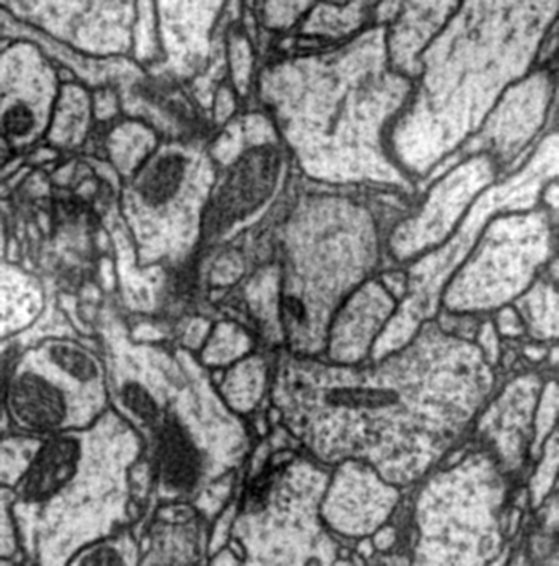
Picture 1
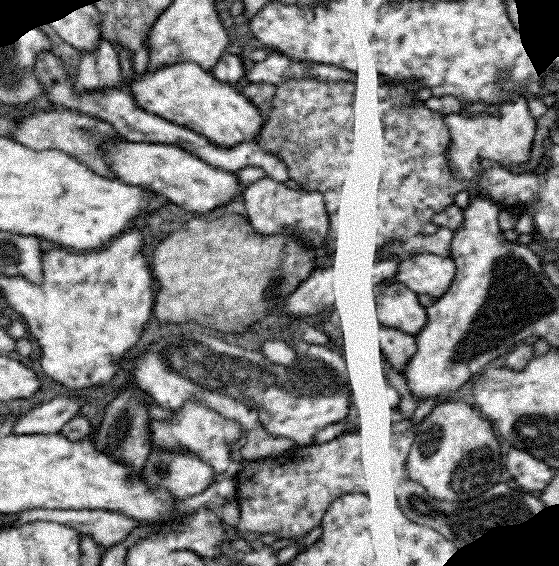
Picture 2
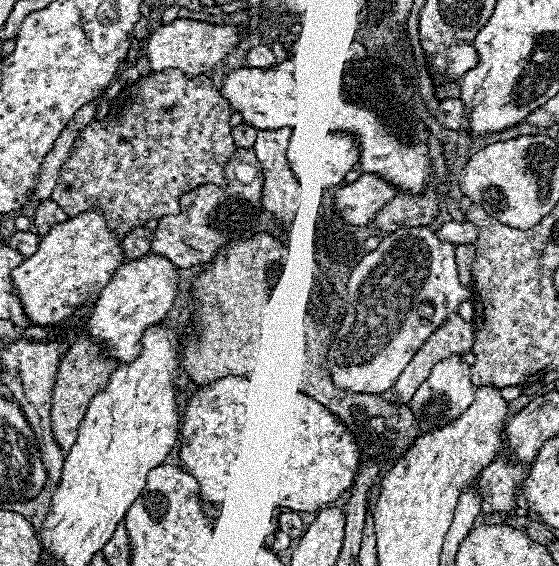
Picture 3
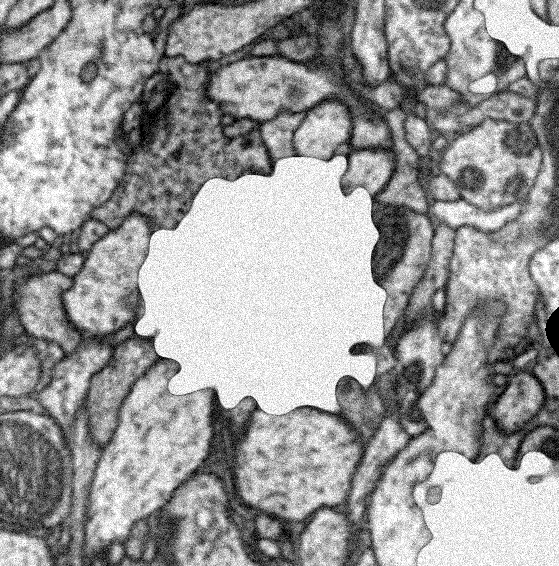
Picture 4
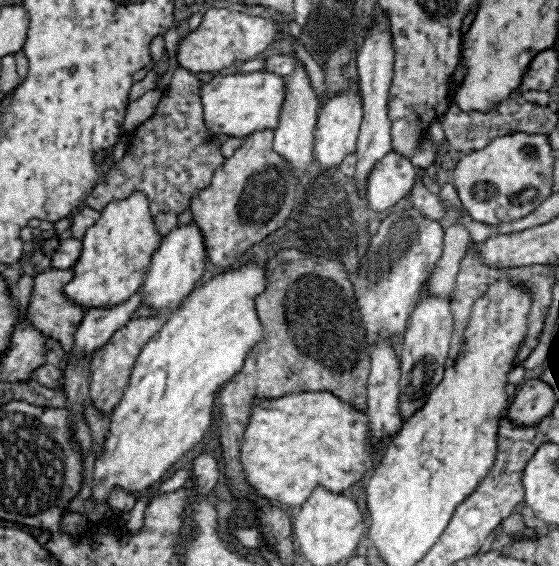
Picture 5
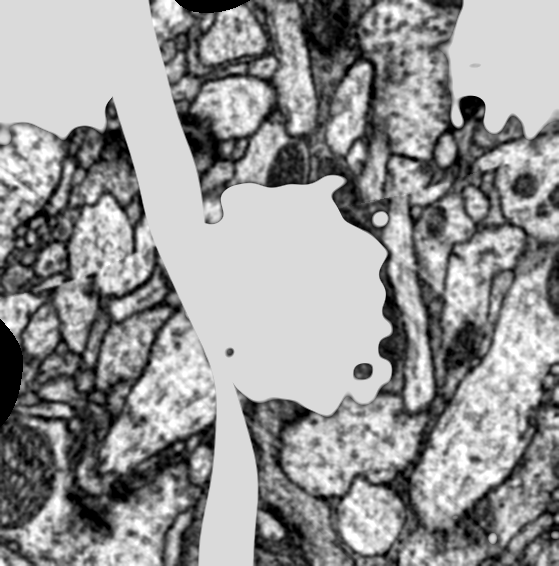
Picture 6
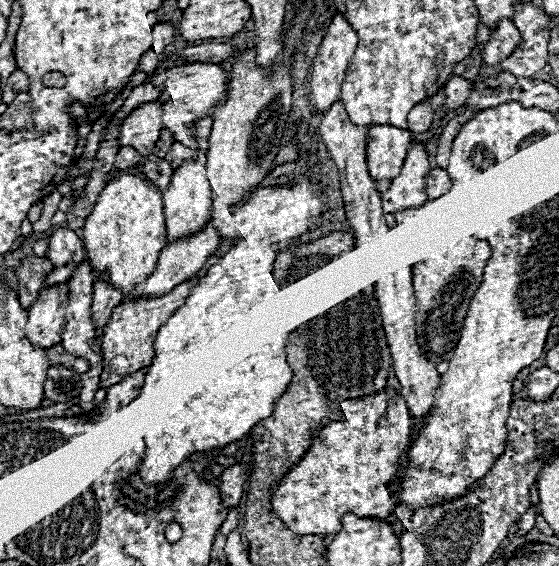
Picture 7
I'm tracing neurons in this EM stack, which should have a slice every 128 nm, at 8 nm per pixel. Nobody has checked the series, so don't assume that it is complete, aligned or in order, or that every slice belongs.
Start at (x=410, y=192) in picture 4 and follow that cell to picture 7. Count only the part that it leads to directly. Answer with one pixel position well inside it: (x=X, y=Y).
(x=438, y=184)

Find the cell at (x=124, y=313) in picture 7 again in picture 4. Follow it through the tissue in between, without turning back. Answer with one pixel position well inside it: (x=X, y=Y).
(x=110, y=388)

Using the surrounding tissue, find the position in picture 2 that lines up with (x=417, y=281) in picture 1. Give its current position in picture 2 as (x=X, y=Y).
(x=228, y=163)

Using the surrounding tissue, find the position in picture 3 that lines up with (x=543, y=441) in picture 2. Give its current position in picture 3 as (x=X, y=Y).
(x=528, y=94)

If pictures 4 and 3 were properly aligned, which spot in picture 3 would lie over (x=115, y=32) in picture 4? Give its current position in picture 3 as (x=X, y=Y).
(x=87, y=17)

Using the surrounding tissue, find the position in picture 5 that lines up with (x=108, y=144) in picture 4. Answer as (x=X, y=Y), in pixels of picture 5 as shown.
(x=99, y=132)

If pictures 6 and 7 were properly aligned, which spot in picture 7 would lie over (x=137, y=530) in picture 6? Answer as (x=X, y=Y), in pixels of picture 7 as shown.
(x=175, y=556)

